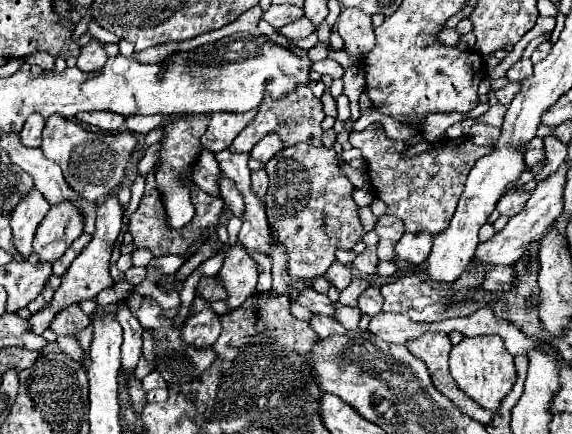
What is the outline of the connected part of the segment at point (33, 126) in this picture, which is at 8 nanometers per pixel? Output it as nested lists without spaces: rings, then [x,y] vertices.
[[[34,112],[24,128],[20,130],[20,138],[22,138],[22,144],[26,146],[40,146],[42,144],[42,130],[44,130],[44,118],[40,116],[40,112]]]

